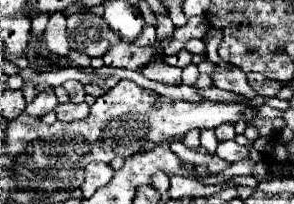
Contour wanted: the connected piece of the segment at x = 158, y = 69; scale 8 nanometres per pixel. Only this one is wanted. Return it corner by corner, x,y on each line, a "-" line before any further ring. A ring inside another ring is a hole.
152,61
150,65
146,65
142,69
144,77
160,81
164,85
180,85
180,77
182,77
182,69
180,67
170,67
162,61

